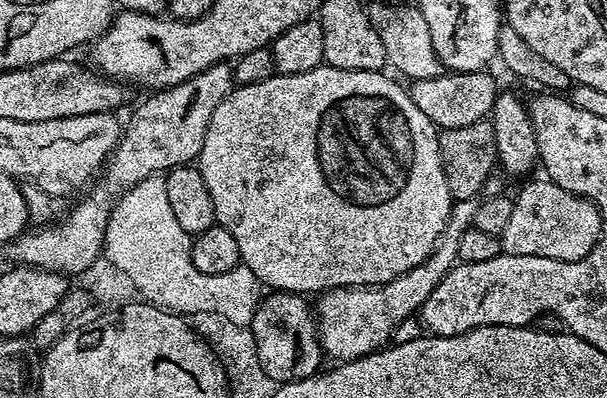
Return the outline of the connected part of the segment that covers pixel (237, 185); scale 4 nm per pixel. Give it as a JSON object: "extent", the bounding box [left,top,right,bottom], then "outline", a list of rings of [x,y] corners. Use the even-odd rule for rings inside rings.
{"extent":[195,65,455,293],"outline":[[[328,65],[294,75],[275,73],[267,81],[259,81],[255,85],[234,86],[228,97],[219,101],[219,109],[211,113],[211,125],[207,125],[207,137],[203,137],[203,149],[195,166],[207,185],[207,193],[211,193],[216,226],[227,229],[227,233],[235,237],[241,263],[251,269],[251,273],[255,273],[257,280],[266,288],[320,293],[335,287],[378,287],[415,269],[433,252],[455,202],[449,192],[449,182],[441,160],[439,129],[411,101],[408,90],[400,87],[396,78],[393,79],[388,79],[381,71],[344,71]]]}

